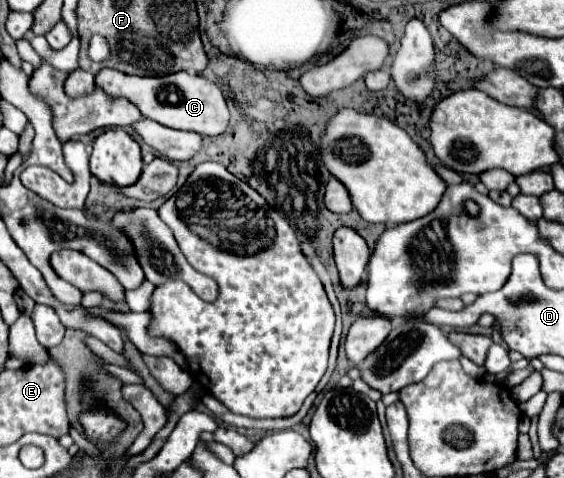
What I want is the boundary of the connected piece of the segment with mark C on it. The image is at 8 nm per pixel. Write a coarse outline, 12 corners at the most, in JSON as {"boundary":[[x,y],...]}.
{"boundary":[[105,67],[95,85],[171,129],[221,135],[229,109],[187,71],[133,77]]}

